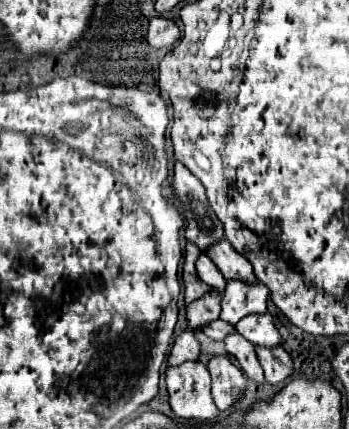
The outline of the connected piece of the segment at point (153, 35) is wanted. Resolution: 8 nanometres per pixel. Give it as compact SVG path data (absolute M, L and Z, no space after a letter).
M155 16L149 22L149 34L147 34L147 42L153 48L171 48L177 44L177 40L181 38L179 28L175 26L175 22L163 18L163 16Z

